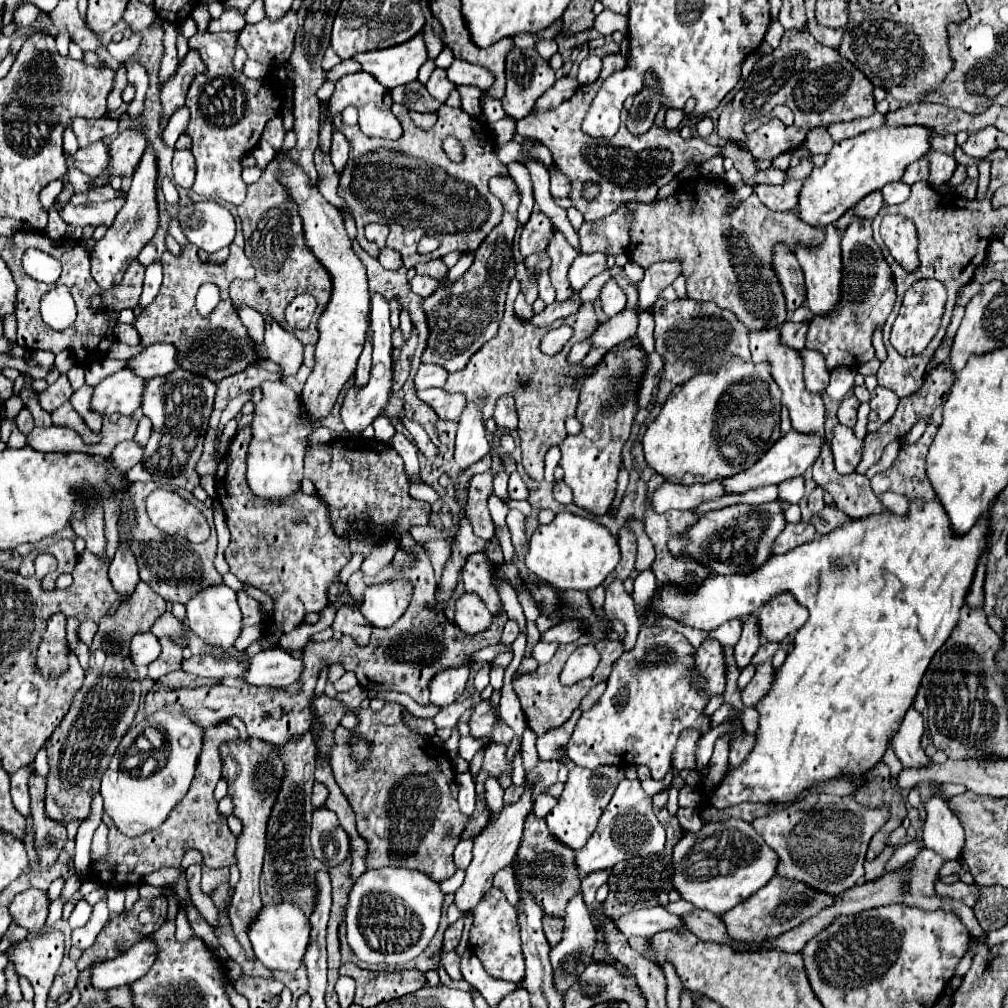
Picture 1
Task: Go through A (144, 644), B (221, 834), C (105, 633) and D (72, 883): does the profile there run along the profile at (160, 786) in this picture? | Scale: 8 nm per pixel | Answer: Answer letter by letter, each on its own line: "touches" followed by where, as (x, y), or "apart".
A: apart
B: touches (175, 804)
C: touches (111, 757)
D: apart

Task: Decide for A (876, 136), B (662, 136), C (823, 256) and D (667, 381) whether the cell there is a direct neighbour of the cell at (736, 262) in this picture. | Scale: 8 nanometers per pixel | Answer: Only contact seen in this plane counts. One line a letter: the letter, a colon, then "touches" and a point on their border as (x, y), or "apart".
A: touches (809, 224)
B: touches (637, 202)
C: touches (815, 247)
D: touches (721, 308)

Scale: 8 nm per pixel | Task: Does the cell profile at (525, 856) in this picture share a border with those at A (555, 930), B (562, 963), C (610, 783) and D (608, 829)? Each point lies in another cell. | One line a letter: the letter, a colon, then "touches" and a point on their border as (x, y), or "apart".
A: touches (554, 915)
B: touches (567, 903)
C: touches (556, 839)
D: touches (575, 867)

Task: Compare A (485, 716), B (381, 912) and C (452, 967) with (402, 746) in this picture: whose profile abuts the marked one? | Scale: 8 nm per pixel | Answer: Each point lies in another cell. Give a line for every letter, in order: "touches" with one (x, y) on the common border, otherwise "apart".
A: apart
B: touches (407, 869)
C: apart

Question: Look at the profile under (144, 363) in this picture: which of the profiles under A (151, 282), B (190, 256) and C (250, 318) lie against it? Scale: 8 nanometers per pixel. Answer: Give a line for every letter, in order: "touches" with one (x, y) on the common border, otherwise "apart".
A: apart
B: touches (169, 343)
C: apart

